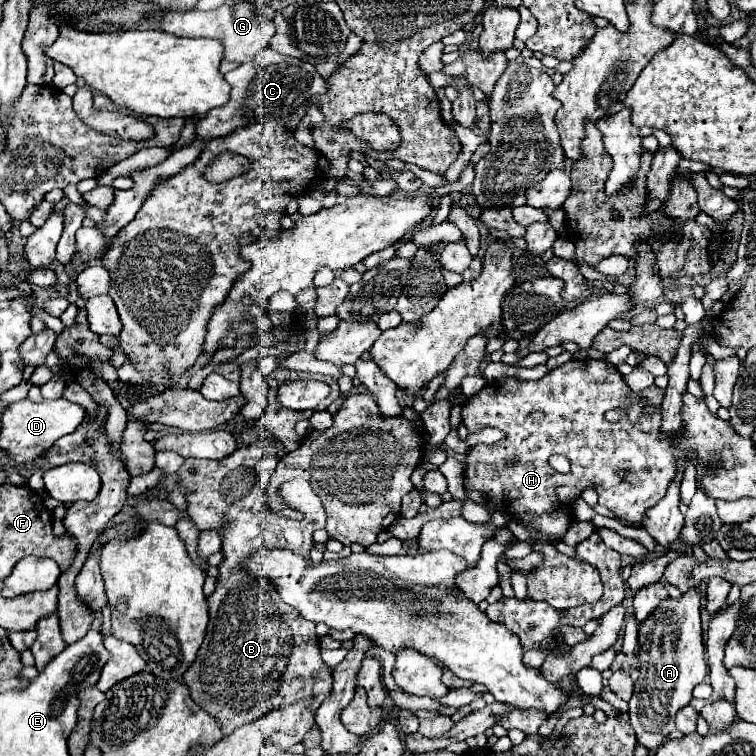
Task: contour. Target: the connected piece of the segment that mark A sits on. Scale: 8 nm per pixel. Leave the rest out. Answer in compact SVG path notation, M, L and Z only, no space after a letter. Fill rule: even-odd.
M690 590L680 600L668 598L658 612L652 612L650 618L640 624L638 646L640 672L634 684L634 694L628 702L628 722L636 732L638 744L656 752L676 728L676 712L690 704L692 688L708 674L700 628L700 592Z

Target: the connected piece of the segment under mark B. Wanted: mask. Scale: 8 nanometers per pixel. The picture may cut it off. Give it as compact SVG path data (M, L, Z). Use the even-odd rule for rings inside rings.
M262 428L258 446L242 448L236 454L232 452L224 460L188 458L176 472L178 484L186 494L186 504L188 504L186 510L192 522L200 530L216 528L222 524L222 552L226 560L220 566L216 590L208 598L210 622L208 622L204 644L198 650L196 662L186 670L184 684L190 688L194 702L198 702L202 710L206 710L222 724L224 736L232 734L238 726L244 726L246 722L256 722L258 718L262 718L262 714L266 714L266 710L274 710L274 706L284 706L302 700L306 708L314 712L324 702L324 698L330 696L330 686L332 686L332 678L330 678L332 668L320 656L316 624L300 618L300 614L292 606L282 602L282 598L276 594L274 588L264 586L256 578L248 576L246 570L242 568L250 552L258 548L288 548L292 552L308 556L314 546L312 532L316 530L316 526L312 522L298 522L270 512L266 500L266 486L270 482L276 464L278 464L276 442L272 434L266 428Z

